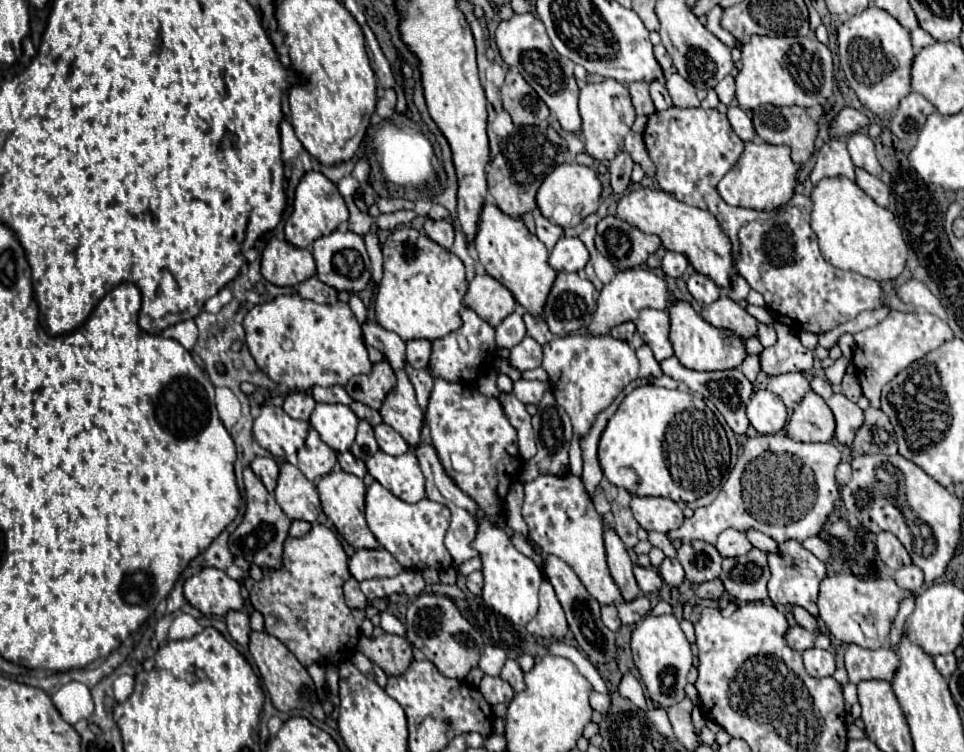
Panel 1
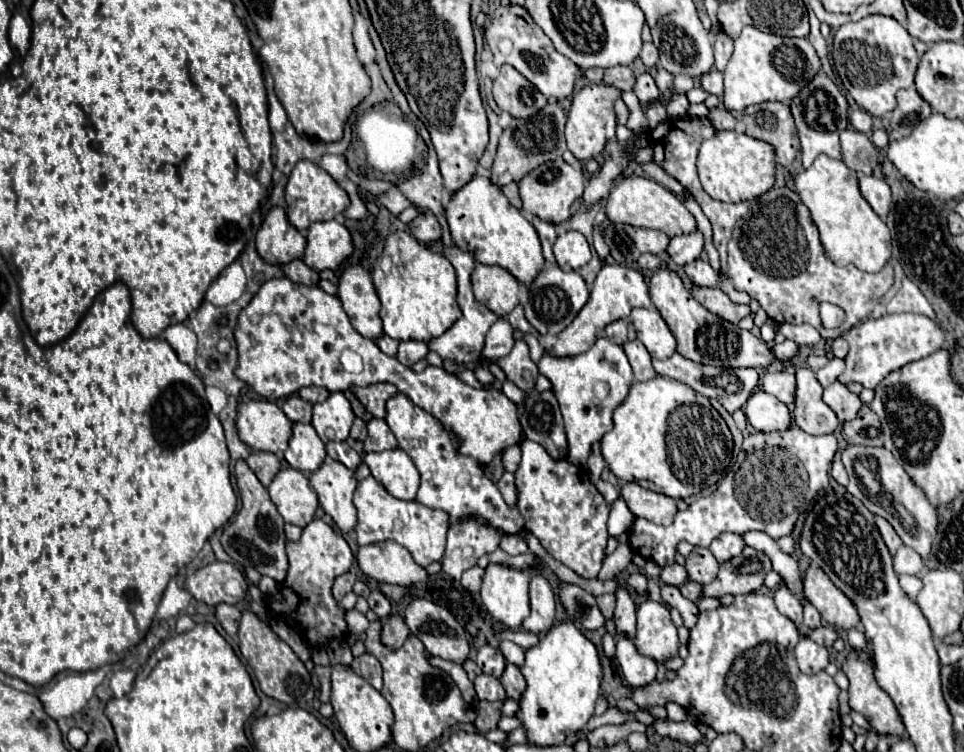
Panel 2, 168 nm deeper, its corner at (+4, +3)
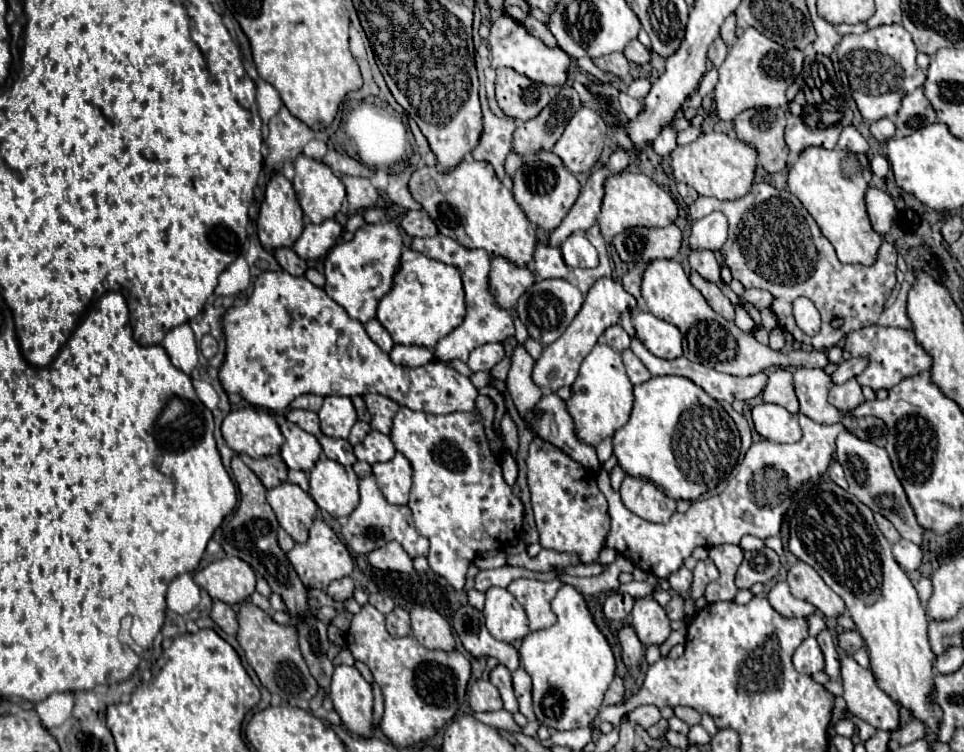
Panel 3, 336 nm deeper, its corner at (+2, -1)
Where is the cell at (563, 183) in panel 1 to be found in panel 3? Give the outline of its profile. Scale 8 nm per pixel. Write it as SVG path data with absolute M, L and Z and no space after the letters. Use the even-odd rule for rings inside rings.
M541 159L523 163L523 167L517 171L513 179L515 201L521 205L527 219L545 231L553 231L555 227L559 227L559 223L563 221L563 215L567 215L567 211L573 207L575 199L579 197L579 189L581 189L579 181L571 171L567 171L567 167L563 165L551 167Z

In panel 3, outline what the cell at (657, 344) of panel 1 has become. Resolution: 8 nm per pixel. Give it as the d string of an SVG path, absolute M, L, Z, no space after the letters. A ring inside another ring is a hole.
M649 311L635 313L633 315L633 325L635 325L637 337L641 339L641 343L655 357L677 359L681 355L683 335L675 325L671 325L671 323L667 323L663 319L657 319Z

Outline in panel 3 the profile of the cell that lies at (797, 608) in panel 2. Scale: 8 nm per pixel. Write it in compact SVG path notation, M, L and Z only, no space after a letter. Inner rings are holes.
M777 583L777 585L769 591L767 599L769 599L771 607L773 607L779 615L783 615L783 617L805 617L805 615L817 611L811 603L801 601L801 599L795 599L795 597L791 595L791 589L787 587L787 583Z

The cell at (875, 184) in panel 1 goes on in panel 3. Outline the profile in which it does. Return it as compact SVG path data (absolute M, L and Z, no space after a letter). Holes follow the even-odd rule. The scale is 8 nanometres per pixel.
M871 185L865 193L865 201L867 201L867 213L869 213L873 229L881 235L889 233L893 225L893 217L895 217L895 203L891 195Z

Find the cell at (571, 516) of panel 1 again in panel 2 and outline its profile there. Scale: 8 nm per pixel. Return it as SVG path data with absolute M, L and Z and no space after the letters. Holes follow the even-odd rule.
M525 439L521 441L521 451L523 451L523 457L515 471L515 485L519 491L517 507L525 519L525 529L529 529L557 561L573 569L579 577L595 579L605 559L605 547L607 547L609 507L603 495L589 481L589 475L583 467L577 467L567 459L551 459L551 455L539 443Z

